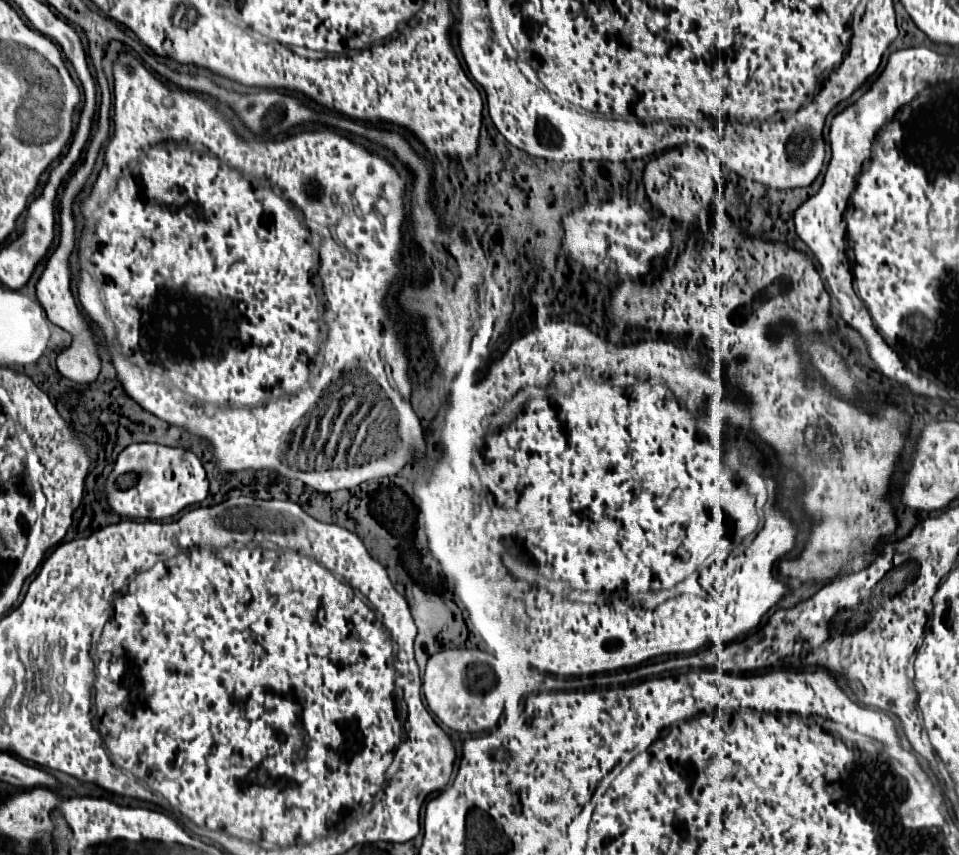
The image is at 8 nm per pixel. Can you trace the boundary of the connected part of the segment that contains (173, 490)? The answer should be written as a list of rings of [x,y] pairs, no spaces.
[[[130,444],[118,454],[114,470],[104,482],[106,502],[112,512],[128,518],[164,520],[208,496],[208,478],[200,458],[184,448],[162,444]]]

